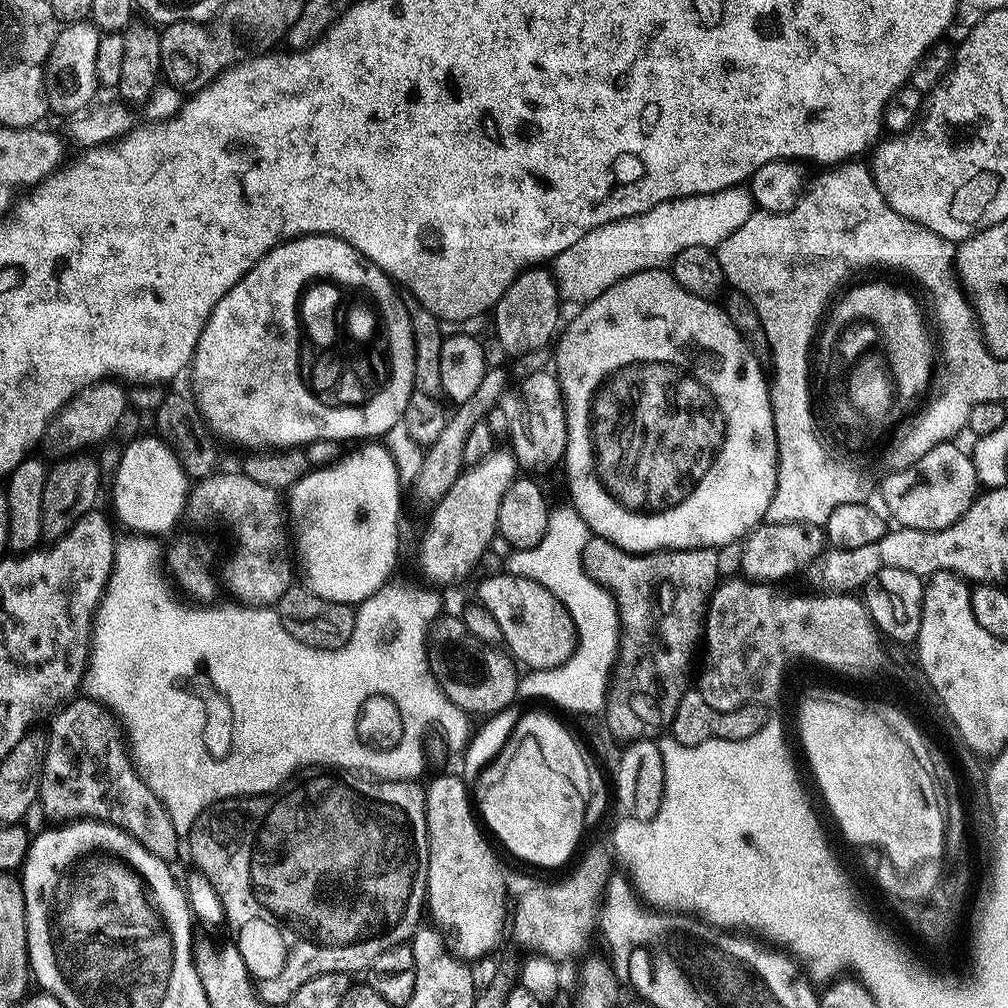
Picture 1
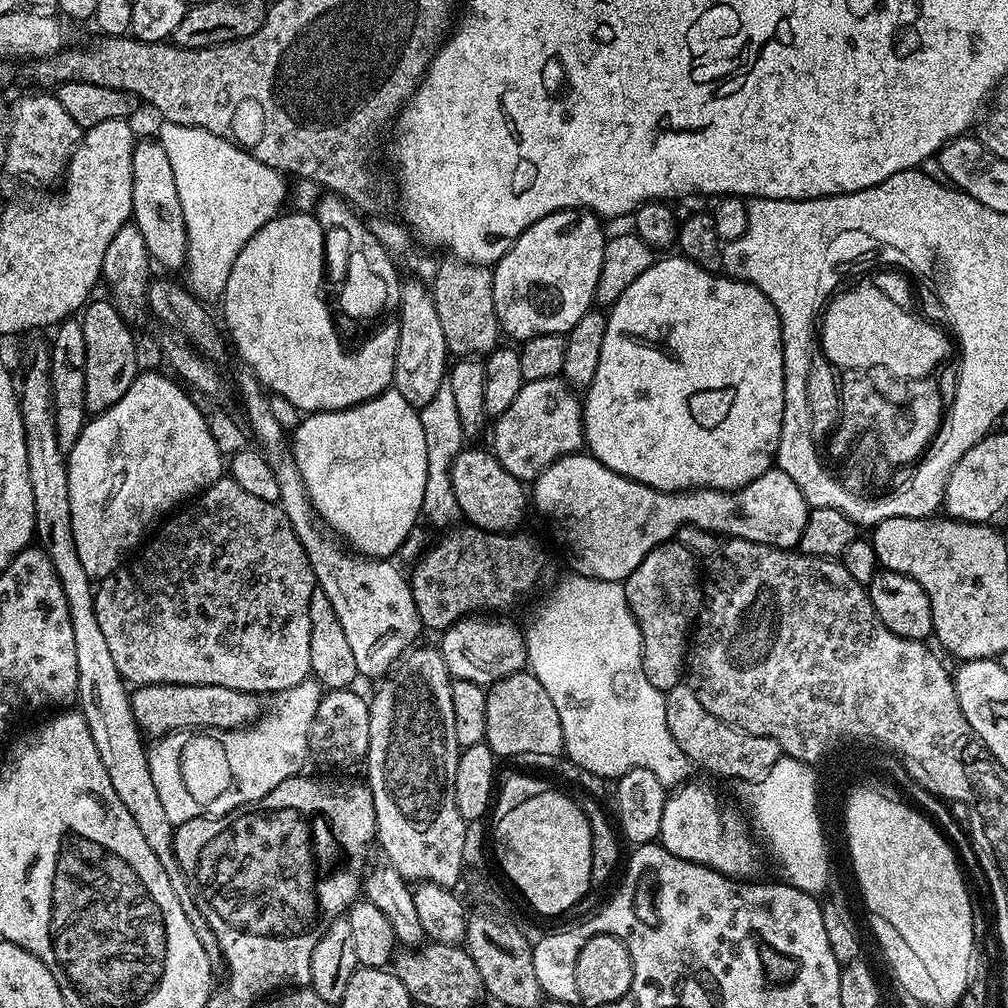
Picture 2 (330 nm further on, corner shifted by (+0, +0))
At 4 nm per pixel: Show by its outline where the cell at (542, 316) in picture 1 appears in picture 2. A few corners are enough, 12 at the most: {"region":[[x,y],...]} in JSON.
{"region":[[567,208],[491,269],[499,331],[567,334],[602,271],[601,217]]}

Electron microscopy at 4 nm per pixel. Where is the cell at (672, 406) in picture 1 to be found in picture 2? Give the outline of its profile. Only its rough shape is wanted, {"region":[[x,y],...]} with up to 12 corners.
{"region":[[685,256],[607,309],[595,460],[663,492],[773,467],[778,310]]}

